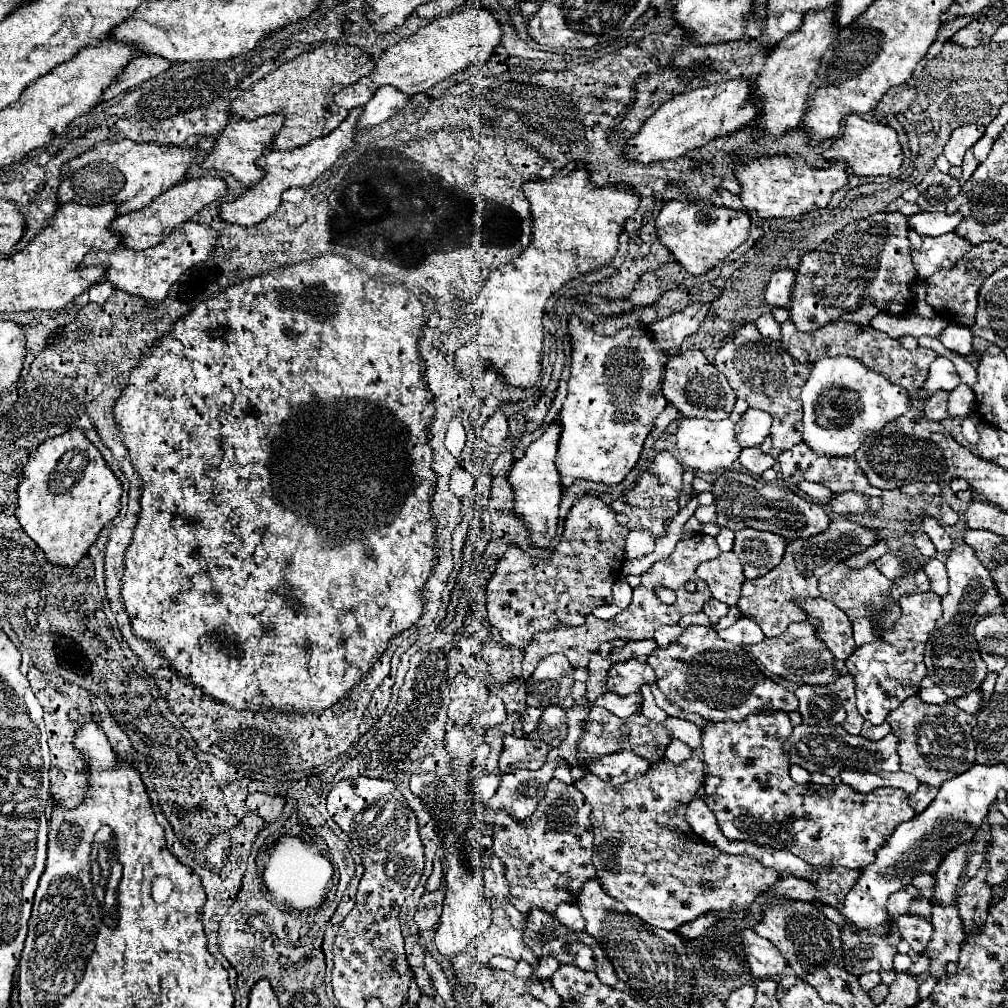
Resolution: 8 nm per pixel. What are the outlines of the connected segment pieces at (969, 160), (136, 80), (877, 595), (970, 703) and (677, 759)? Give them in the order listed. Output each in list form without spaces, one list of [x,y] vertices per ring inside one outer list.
[[[969,149],[969,153],[965,153],[965,159],[963,159],[963,165],[961,165],[961,169],[963,169],[963,175],[961,175],[961,179],[959,179],[961,185],[973,175],[973,171],[977,169],[977,165],[979,165],[979,161],[975,161],[975,157],[973,157],[973,153],[971,153],[971,149]]]
[[[139,55],[133,61],[129,61],[129,65],[125,67],[125,71],[119,75],[117,83],[113,83],[105,91],[105,95],[101,99],[109,101],[109,99],[113,99],[113,97],[117,97],[117,95],[121,95],[121,93],[137,87],[139,83],[143,83],[143,81],[147,81],[147,79],[163,73],[169,67],[173,67],[173,63],[165,61],[163,57],[157,57],[157,55]]]
[[[845,559],[837,561],[837,565],[819,579],[819,591],[823,599],[835,603],[841,611],[847,613],[853,623],[857,647],[877,641],[901,617],[901,605],[891,597],[891,581],[879,573],[875,565],[867,565],[865,569],[851,569]]]
[[[979,687],[979,689],[973,689],[971,693],[967,693],[967,695],[963,695],[963,697],[953,699],[953,703],[955,703],[959,709],[963,709],[963,711],[967,711],[967,713],[971,713],[971,715],[977,715],[977,713],[979,713],[981,701],[983,701],[983,689],[981,689],[981,687]]]
[[[673,739],[673,741],[669,743],[669,747],[667,747],[665,759],[669,759],[669,761],[675,763],[675,765],[681,765],[681,763],[685,763],[691,755],[693,755],[693,751],[689,749],[689,745],[685,745],[685,743],[679,741],[679,739]]]

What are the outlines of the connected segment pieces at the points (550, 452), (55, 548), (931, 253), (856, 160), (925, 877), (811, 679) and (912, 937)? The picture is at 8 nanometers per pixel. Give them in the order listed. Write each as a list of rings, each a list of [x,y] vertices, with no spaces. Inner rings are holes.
[[[555,419],[553,423],[549,423],[545,433],[527,447],[525,455],[513,463],[511,473],[509,473],[509,481],[515,491],[515,513],[521,515],[529,523],[531,541],[539,547],[547,547],[551,543],[551,539],[555,537],[555,531],[557,531],[557,521],[559,521],[557,519],[559,503],[563,497],[561,475],[555,465],[559,437],[561,437],[561,423],[559,423],[559,419]]]
[[[71,429],[43,441],[29,455],[23,481],[17,487],[17,521],[23,531],[45,551],[51,563],[71,567],[85,557],[97,533],[121,509],[121,481],[115,477],[101,451],[81,433]],[[57,507],[57,511],[55,511]]]
[[[909,229],[911,241],[911,257],[913,265],[921,279],[931,277],[937,269],[953,265],[965,249],[969,249],[969,241],[959,237],[957,233],[945,233],[941,237],[925,237],[919,235],[915,229]]]
[[[849,115],[843,135],[833,141],[833,145],[823,151],[825,159],[841,159],[845,161],[855,175],[891,175],[901,167],[901,145],[897,141],[897,133],[893,127],[883,123],[865,121],[859,115]]]
[[[917,873],[911,881],[911,885],[915,885],[927,899],[933,897],[933,877],[929,873]]]
[[[791,623],[779,637],[763,639],[761,643],[745,647],[749,653],[755,655],[755,659],[771,673],[793,681],[793,683],[807,683],[807,685],[829,685],[835,677],[833,667],[833,653],[825,647],[825,643],[817,641],[813,633],[813,625],[805,623]]]
[[[901,915],[897,919],[897,927],[899,927],[901,937],[911,945],[915,953],[921,953],[933,937],[933,925],[921,917]]]

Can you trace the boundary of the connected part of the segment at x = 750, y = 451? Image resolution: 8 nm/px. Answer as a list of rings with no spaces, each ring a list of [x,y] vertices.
[[[747,447],[747,449],[743,449],[741,455],[739,455],[739,461],[753,475],[761,475],[769,467],[773,467],[773,463],[775,463],[775,459],[771,455],[765,455],[759,447]]]

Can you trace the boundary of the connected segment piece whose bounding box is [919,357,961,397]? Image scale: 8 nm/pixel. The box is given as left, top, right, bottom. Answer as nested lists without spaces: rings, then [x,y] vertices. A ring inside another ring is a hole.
[[[939,357],[933,361],[933,365],[929,369],[929,379],[919,397],[931,397],[939,389],[953,391],[959,385],[959,381],[961,381],[961,377],[959,377],[955,365],[947,357]]]

